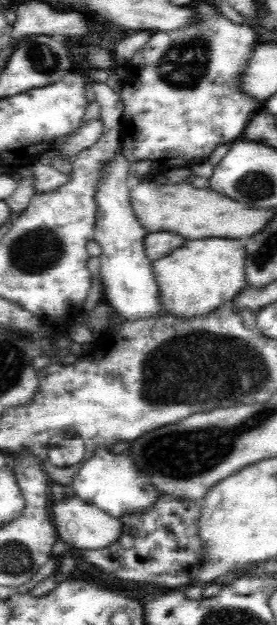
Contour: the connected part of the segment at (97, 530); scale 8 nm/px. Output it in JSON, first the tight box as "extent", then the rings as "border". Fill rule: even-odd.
{"extent":[49,495,123,549],"border":[[[76,495],[50,503],[49,511],[52,523],[57,530],[57,539],[64,543],[72,543],[74,549],[104,549],[118,542],[120,535],[123,534],[123,524],[118,518],[108,515],[96,506],[87,504]]]}

